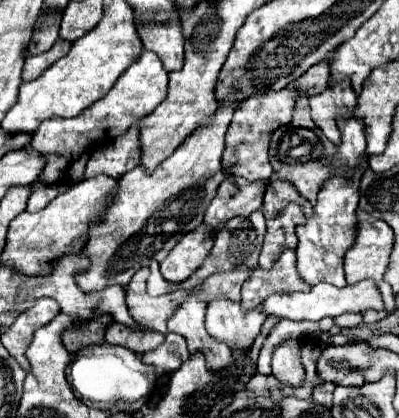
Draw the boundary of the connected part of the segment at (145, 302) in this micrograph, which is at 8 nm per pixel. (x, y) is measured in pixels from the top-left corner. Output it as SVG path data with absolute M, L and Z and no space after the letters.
M139 269L131 283L127 285L127 307L131 317L145 329L153 329L159 333L167 333L167 319L173 315L173 311L185 301L189 291L175 291L161 297L151 297L145 291L145 281L149 277L149 269Z

